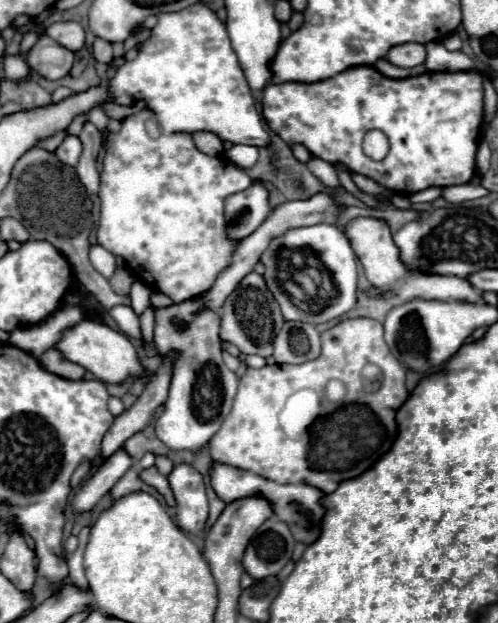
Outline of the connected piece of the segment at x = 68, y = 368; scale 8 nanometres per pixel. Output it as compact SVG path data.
M48 349L42 357L40 357L40 363L50 371L50 373L56 373L60 377L66 377L66 379L82 379L86 369L64 359L62 353L58 349Z

